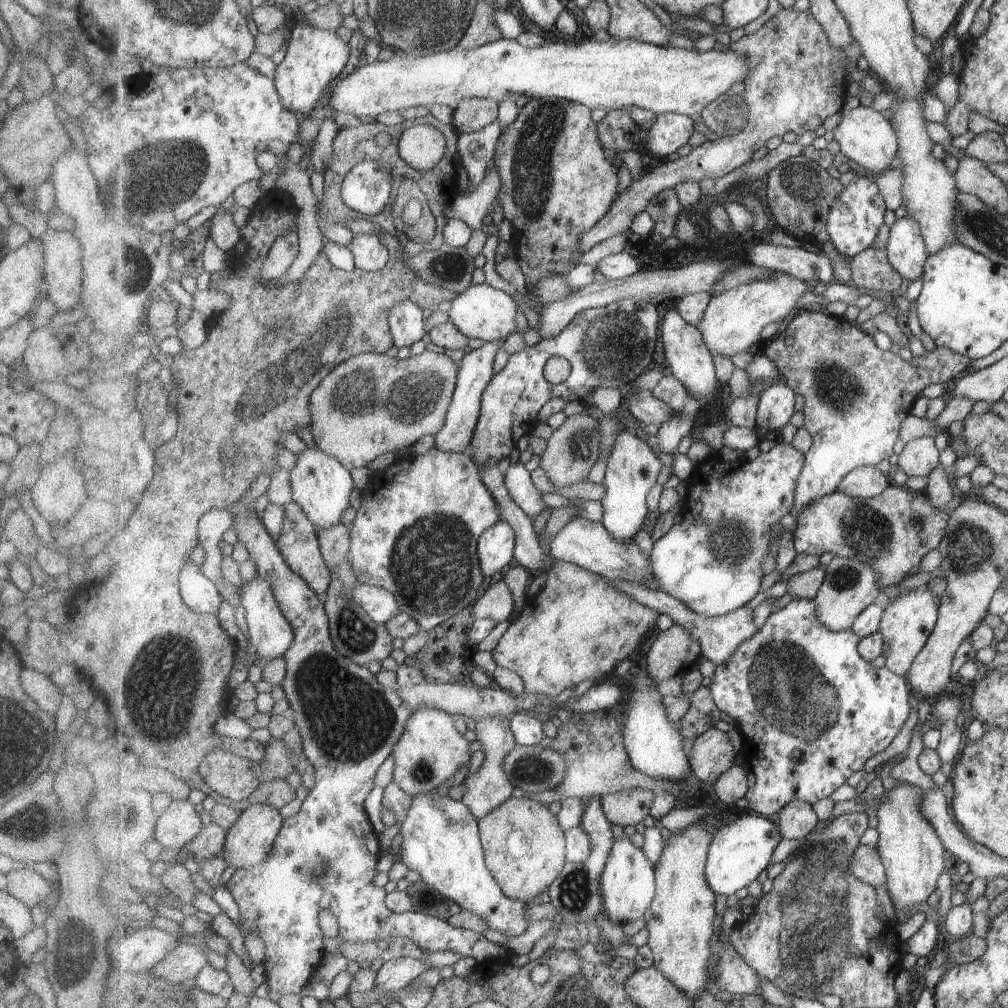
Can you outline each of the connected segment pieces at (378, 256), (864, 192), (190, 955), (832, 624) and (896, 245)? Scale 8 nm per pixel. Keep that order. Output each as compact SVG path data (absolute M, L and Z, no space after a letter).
M355 234L349 246L356 259L356 269L366 272L385 269L391 260L390 251L378 234Z
M870 175L859 176L857 182L841 187L839 194L828 216L828 234L830 242L839 250L839 253L853 259L873 246L879 234L879 228L885 224L888 205L881 195L879 186Z
M180 944L165 959L151 970L154 976L173 983L194 982L208 964L203 952L207 948L191 944Z
M834 557L826 568L825 583L821 586L816 602L816 616L832 632L850 630L857 618L877 600L881 588L879 574L871 566L847 557Z
M908 216L896 220L890 228L890 238L887 240L886 249L890 264L911 283L922 279L925 273L929 252L924 240L920 225Z

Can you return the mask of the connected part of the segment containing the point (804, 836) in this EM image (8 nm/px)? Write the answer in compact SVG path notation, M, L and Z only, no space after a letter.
M801 800L787 804L774 820L778 824L781 835L788 840L797 839L807 841L815 833L815 826L820 819L813 809L813 805Z

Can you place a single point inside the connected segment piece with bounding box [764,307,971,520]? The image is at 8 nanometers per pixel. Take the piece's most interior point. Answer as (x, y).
(857, 396)

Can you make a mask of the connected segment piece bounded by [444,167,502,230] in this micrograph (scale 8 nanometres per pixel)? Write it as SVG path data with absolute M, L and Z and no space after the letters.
M492 167L483 183L476 189L457 196L444 207L448 219L463 220L472 230L482 230L485 216L492 214L495 200L499 200L502 179L497 168Z

